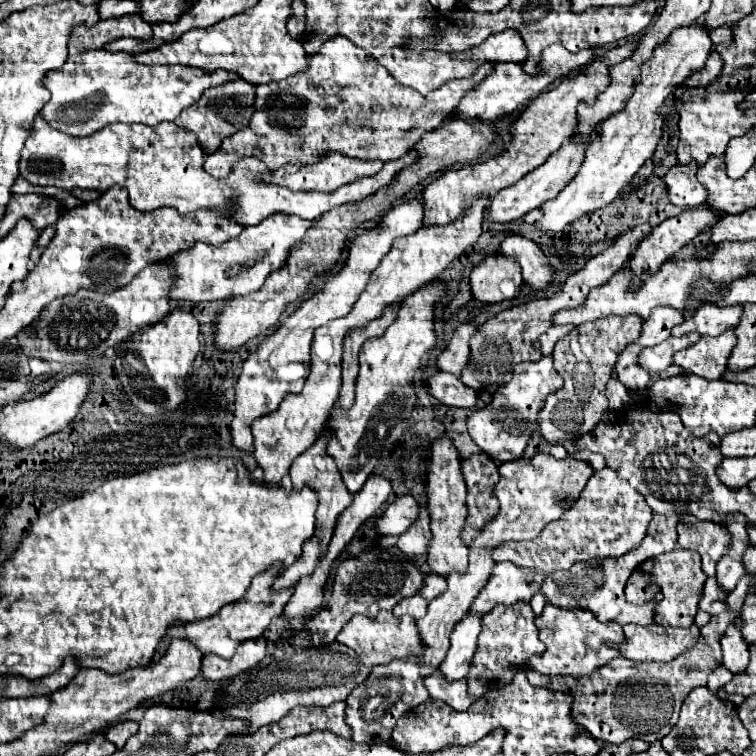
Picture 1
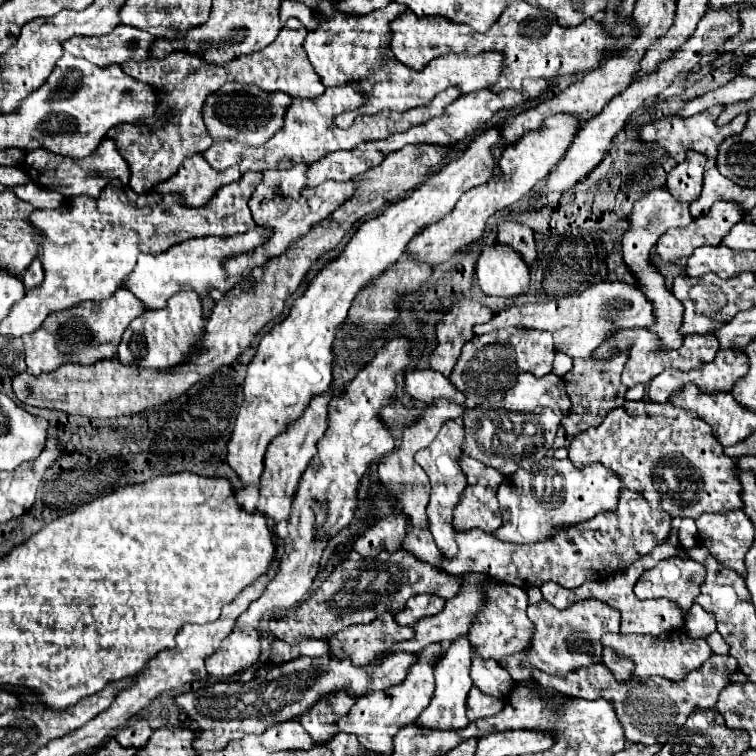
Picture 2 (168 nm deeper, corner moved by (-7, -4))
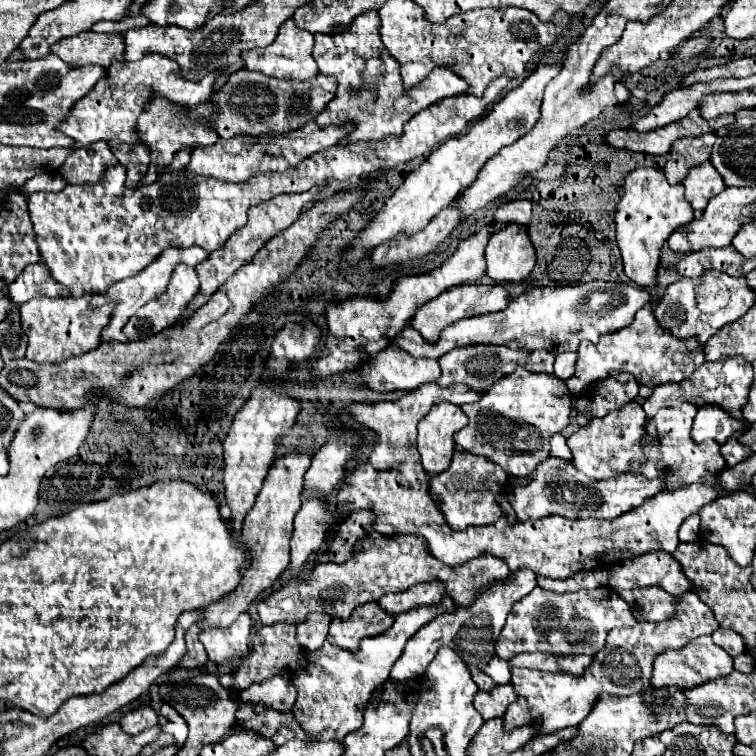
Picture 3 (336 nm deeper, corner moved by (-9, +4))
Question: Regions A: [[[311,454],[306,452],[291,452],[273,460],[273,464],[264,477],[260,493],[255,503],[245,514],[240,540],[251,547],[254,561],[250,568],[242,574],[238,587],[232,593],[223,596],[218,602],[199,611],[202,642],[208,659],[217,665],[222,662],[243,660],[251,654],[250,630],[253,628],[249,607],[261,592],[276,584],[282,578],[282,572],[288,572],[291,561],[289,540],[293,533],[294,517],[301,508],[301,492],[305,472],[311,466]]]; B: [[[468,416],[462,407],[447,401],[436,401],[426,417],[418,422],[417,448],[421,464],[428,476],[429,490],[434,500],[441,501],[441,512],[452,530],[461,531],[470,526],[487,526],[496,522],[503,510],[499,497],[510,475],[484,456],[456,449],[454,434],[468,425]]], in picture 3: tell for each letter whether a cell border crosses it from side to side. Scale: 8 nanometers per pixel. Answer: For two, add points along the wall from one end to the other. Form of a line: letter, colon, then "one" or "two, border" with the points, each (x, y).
A: two, border (247, 612), (244, 611), (228, 626), (214, 627), (201, 620)
B: two, border (456, 449), (452, 454), (449, 466), (430, 480)

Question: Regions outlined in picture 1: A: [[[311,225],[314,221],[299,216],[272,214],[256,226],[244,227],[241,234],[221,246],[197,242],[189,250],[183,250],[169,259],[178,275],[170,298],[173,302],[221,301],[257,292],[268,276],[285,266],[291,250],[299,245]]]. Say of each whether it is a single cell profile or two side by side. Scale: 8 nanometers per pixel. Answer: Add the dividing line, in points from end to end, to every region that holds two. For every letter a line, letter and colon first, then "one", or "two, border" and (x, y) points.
A: one

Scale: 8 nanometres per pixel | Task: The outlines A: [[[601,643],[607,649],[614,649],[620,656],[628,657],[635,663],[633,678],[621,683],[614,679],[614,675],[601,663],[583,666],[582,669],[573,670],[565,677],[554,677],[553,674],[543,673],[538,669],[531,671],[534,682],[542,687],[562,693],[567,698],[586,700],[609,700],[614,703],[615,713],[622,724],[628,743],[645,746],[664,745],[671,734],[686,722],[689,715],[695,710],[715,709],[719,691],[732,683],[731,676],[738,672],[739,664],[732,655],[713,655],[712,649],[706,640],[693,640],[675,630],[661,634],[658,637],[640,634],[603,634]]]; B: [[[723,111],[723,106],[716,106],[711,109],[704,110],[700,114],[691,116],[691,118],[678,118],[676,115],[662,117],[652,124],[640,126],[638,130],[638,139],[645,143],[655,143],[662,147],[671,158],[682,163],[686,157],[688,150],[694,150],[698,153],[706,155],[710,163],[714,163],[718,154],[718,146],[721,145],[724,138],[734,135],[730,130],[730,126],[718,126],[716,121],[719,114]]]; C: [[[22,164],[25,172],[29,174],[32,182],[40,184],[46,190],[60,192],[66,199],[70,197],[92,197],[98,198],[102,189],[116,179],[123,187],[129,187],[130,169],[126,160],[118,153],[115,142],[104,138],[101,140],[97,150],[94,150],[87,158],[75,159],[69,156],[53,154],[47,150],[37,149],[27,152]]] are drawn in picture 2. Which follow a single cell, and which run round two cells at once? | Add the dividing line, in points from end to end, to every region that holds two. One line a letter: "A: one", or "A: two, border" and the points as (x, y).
A: two, border (712, 654), (701, 666), (679, 682), (670, 681), (659, 675), (633, 675)
B: one
C: one

